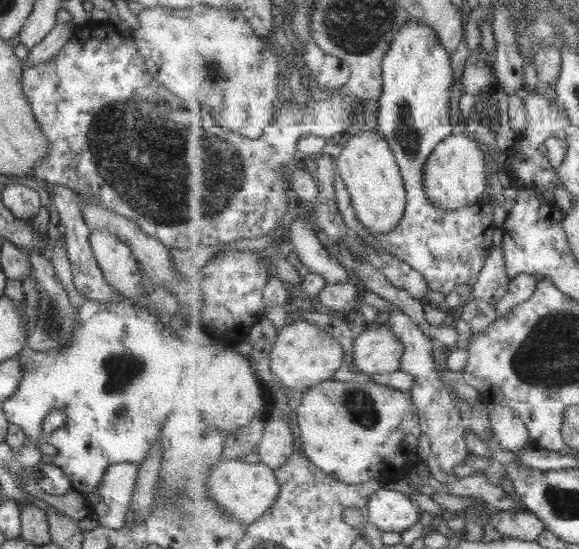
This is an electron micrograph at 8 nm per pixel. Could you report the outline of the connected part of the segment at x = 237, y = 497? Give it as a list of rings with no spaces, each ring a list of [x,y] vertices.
[[[222,458],[217,462],[204,481],[209,499],[233,519],[239,519],[241,525],[251,526],[263,518],[280,498],[281,486],[276,472],[263,462],[249,463],[236,459]]]

